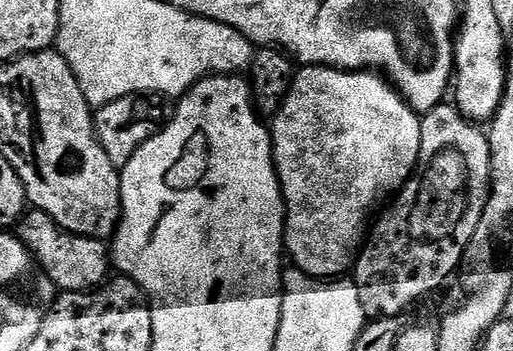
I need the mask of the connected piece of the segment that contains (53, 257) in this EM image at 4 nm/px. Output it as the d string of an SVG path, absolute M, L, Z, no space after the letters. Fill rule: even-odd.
M31 208L24 213L17 223L17 236L27 245L27 251L37 266L47 273L47 278L56 286L56 291L86 294L104 285L112 273L113 263L108 243L104 239L69 232L40 210Z

